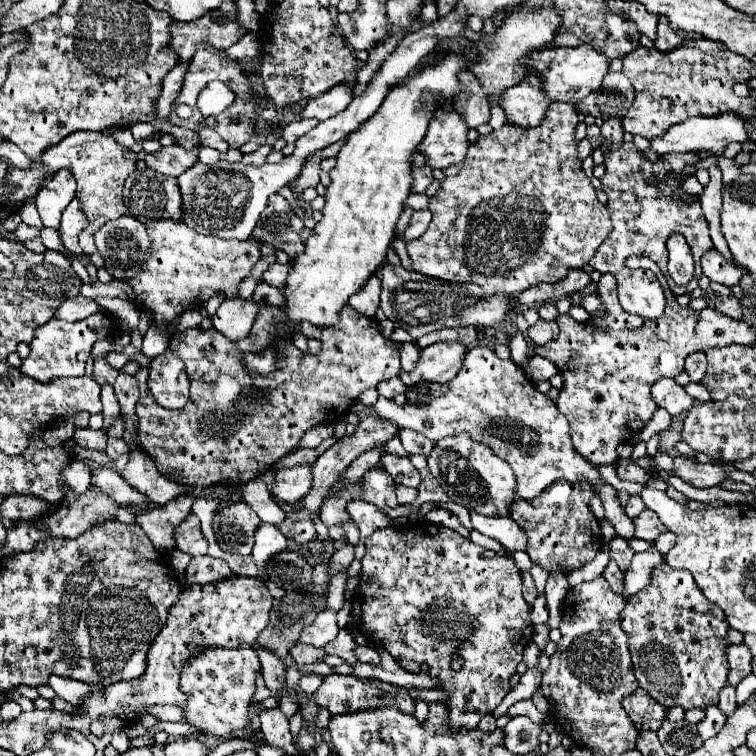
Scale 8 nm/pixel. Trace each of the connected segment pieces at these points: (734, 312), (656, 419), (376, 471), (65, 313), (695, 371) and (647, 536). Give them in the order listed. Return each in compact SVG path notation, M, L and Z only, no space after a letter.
M710 283L708 287L708 301L714 309L718 309L722 315L730 317L730 319L742 319L742 307L738 303L738 299L732 295L730 287L720 285L720 283Z
M656 409L654 417L652 417L652 419L650 419L650 421L644 425L644 429L640 431L638 439L640 439L640 441L648 441L652 435L662 433L664 429L668 429L670 421L672 421L672 417L668 415L668 411L664 411L664 409Z
M374 467L362 477L360 499L376 507L398 507L394 479L382 467Z
M76 295L76 299L66 299L56 311L54 311L54 317L62 319L62 321L80 321L80 319L86 319L88 315L96 313L100 309L100 305L94 301L94 299L86 299L82 295Z
M692 353L686 359L684 371L690 375L690 381L698 383L704 377L704 373L706 373L706 355L704 353Z
M646 509L642 511L638 517L632 519L634 521L634 537L638 539L644 539L644 541L654 541L660 533L666 531L666 527L660 523L660 519L656 517L654 511Z

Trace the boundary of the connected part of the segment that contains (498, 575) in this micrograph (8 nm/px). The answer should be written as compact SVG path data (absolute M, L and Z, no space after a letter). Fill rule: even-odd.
M414 523L414 525L406 525L402 529L380 529L374 531L368 539L366 539L366 553L362 557L362 571L360 571L360 585L354 591L354 599L352 599L352 619L354 619L354 627L372 643L382 647L384 651L388 651L392 655L392 659L406 671L418 673L422 665L428 665L428 671L434 679L444 683L444 691L448 691L452 695L452 701L448 703L448 717L452 719L452 727L456 729L468 729L468 727L476 727L480 717L488 711L494 711L500 701L504 699L504 695L510 691L510 677L516 673L518 663L522 661L522 651L524 647L532 641L532 621L530 621L530 613L528 613L528 603L522 597L522 577L520 571L514 563L512 557L502 557L490 549L478 547L474 545L470 539L464 539L460 533L444 527L444 525L434 525L434 523ZM454 657L462 659L462 669L460 671L452 671L450 663Z

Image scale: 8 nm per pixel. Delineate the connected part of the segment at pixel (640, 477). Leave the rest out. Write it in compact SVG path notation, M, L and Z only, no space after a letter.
M618 459L616 461L616 475L622 481L634 481L634 483L646 483L650 479L650 473L644 471L640 465L636 465L630 459Z

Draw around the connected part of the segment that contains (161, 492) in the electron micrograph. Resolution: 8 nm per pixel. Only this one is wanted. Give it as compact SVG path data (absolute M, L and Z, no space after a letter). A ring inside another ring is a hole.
M134 449L130 453L128 465L120 471L120 477L124 477L126 483L130 483L136 491L146 495L150 501L156 501L158 505L166 505L168 501L176 499L182 491L178 483L164 477L156 463L144 453Z

